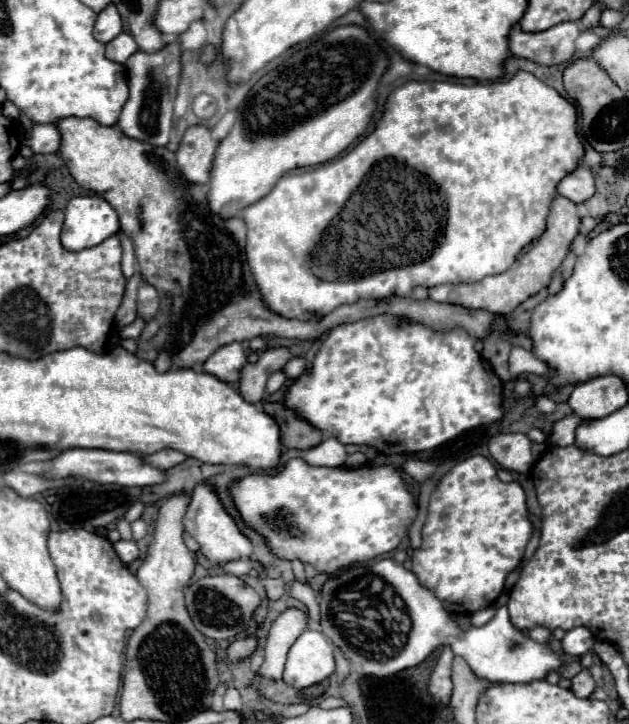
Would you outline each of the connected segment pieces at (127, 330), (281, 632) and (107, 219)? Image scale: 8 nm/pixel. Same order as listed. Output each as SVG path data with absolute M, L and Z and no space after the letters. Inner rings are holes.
M135 319L131 325L123 327L123 329L119 331L119 335L121 335L123 339L127 339L127 337L137 339L137 337L141 335L141 331L143 331L143 329L145 329L145 321L143 321L143 319Z
M287 609L277 617L271 627L267 645L265 645L265 661L259 667L257 675L263 679L281 679L283 665L287 657L287 649L295 643L295 639L307 629L307 615L299 609Z
M101 195L73 197L65 207L61 243L65 249L79 251L99 245L119 231L115 209Z

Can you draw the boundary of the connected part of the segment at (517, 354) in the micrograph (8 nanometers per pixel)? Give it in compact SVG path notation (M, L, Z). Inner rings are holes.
M513 347L511 357L509 357L509 369L515 377L521 373L535 373L535 375L549 377L549 373L551 373L543 361L539 361L531 351L527 351L523 347Z

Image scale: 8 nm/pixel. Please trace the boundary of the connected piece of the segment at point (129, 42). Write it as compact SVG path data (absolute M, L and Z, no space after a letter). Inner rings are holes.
M119 33L113 41L107 43L105 57L115 63L125 63L127 57L131 57L131 53L135 53L137 49L139 47L135 45L135 39L129 33Z

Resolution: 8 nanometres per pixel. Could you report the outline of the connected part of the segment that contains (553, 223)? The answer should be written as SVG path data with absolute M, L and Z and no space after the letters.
M557 195L551 201L549 215L547 215L547 227L537 243L531 245L531 249L517 259L509 271L485 277L477 283L461 283L461 285L437 285L429 289L429 297L433 301L447 301L453 305L463 305L467 309L485 309L489 313L511 313L517 305L521 305L527 297L535 295L543 285L549 285L553 271L561 265L569 251L569 243L579 233L579 215L573 201L567 201L565 197Z

